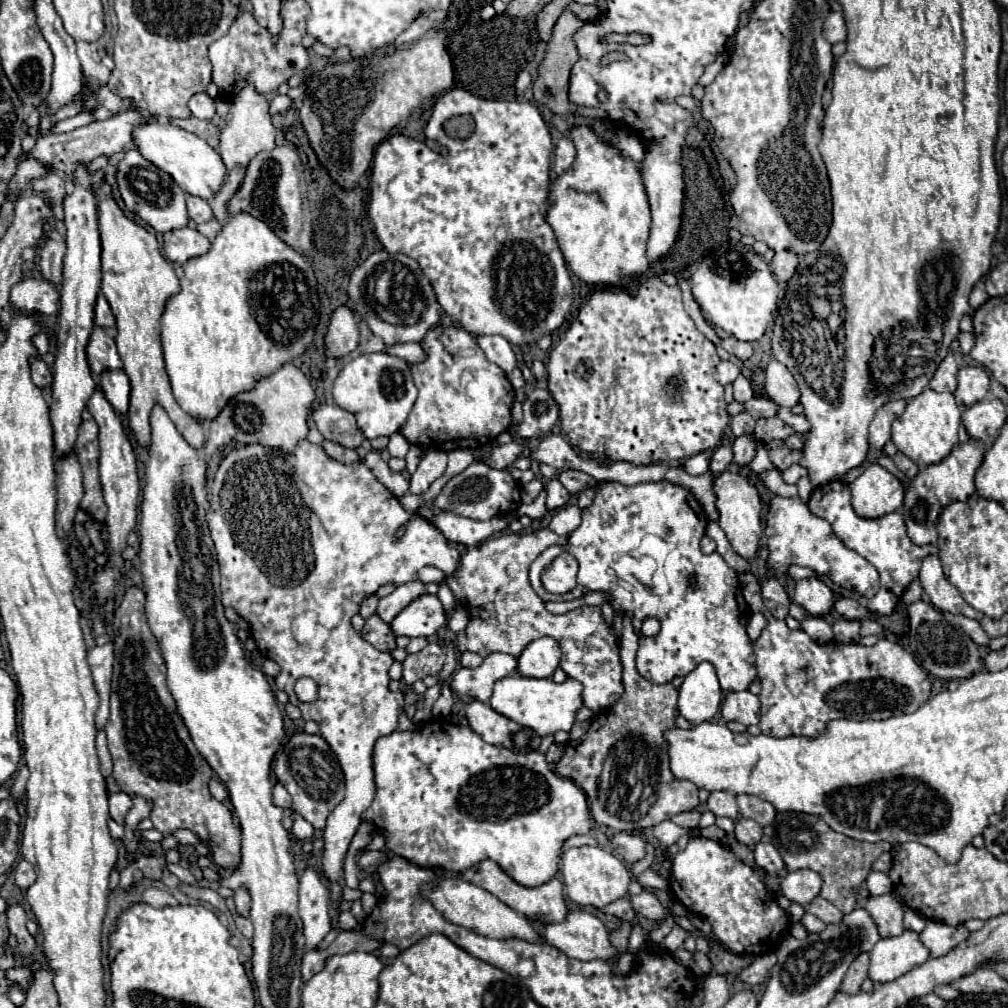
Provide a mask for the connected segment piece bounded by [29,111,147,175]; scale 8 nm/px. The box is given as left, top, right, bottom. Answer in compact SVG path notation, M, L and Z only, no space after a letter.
M125 111L125 113L119 113L105 121L95 121L87 127L79 127L69 133L41 135L35 143L35 147L29 151L29 157L37 159L41 165L45 165L51 171L65 171L67 175L71 175L73 169L77 167L77 163L91 163L99 155L111 157L113 153L119 153L119 151L131 147L133 145L133 137L131 137L133 127L139 123L145 123L145 121L147 119L139 111Z

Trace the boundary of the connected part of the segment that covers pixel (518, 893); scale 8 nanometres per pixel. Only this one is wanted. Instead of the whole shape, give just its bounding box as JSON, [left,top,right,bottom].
[461,859,567,923]

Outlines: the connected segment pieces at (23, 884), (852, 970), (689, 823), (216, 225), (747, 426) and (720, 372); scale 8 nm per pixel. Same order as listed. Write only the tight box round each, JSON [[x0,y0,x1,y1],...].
[[15,859,35,891],[843,953,869,993],[671,809,701,829],[197,217,221,241],[731,413,755,437],[715,361,741,385]]

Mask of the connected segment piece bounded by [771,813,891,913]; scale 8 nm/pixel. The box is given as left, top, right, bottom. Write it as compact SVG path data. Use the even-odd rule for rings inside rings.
M777 813L773 827L775 835L771 837L771 843L781 853L787 871L799 871L799 869L817 871L823 879L819 895L835 903L835 907L839 907L839 911L843 913L851 913L855 909L855 893L851 891L865 881L865 875L871 873L871 865L875 863L875 859L891 849L891 843L887 841L879 843L855 841L843 833L833 831L817 815L807 813Z

